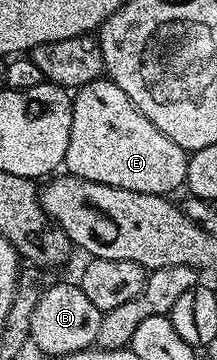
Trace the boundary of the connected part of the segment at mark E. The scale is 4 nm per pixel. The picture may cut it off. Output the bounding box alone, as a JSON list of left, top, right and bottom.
[63,78,189,196]

